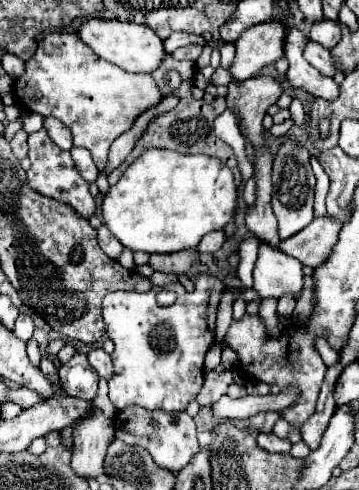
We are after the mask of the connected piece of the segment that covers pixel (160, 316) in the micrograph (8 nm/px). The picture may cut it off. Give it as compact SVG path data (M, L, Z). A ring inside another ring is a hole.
M205 274L207 290L187 292L179 282L167 288L177 292L177 302L171 306L159 306L155 296L161 288L157 286L145 294L113 292L103 298L105 330L115 344L111 354L115 374L109 380L109 398L117 410L137 404L147 410L183 412L203 386L203 362L207 350L215 344L217 308L227 286L217 276Z

